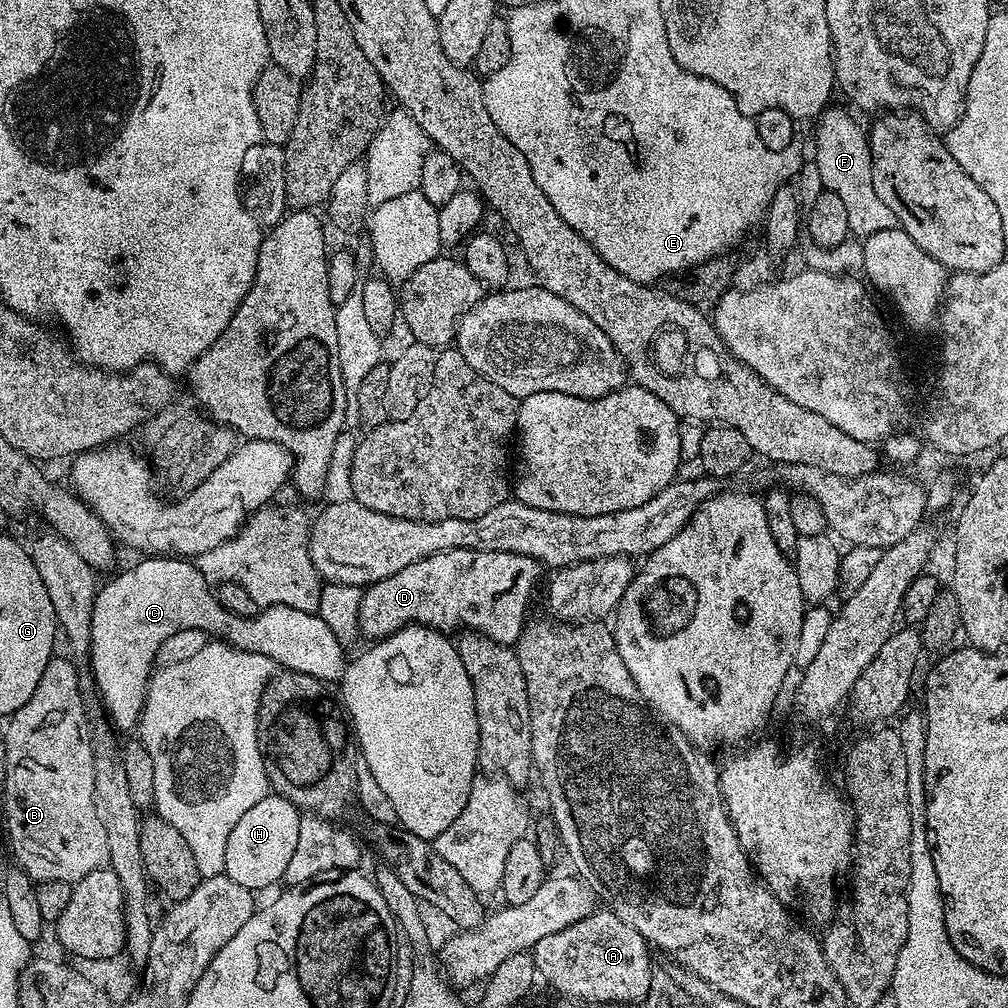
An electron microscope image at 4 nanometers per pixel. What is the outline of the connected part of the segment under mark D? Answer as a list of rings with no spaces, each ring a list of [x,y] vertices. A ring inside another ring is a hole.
[[[446,550],[430,554],[418,562],[410,562],[406,570],[390,574],[378,582],[367,585],[360,593],[358,606],[358,632],[368,642],[384,640],[402,630],[407,624],[422,624],[438,632],[452,634],[455,628],[479,633],[481,636],[509,646],[515,645],[524,629],[528,612],[528,599],[532,587],[540,580],[542,565],[529,556],[505,552],[479,552],[478,550]]]

